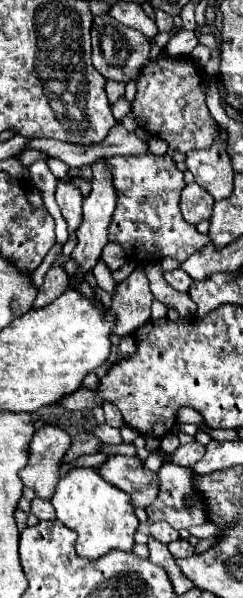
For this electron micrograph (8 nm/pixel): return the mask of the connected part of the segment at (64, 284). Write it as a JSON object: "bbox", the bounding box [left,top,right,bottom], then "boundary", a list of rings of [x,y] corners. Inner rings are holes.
{"bbox":[34,264,70,308],"boundary":[[[58,264],[58,266],[52,266],[46,274],[46,280],[44,284],[40,286],[40,292],[38,292],[38,298],[34,300],[34,308],[40,308],[40,306],[46,306],[50,304],[56,296],[60,296],[70,284],[70,276],[68,272]]]}

